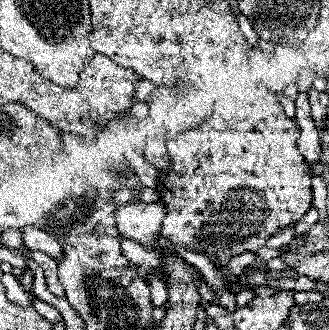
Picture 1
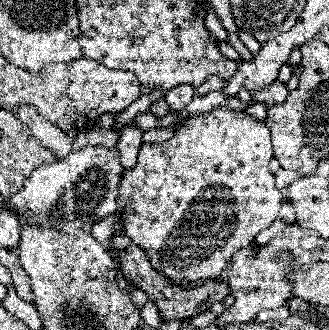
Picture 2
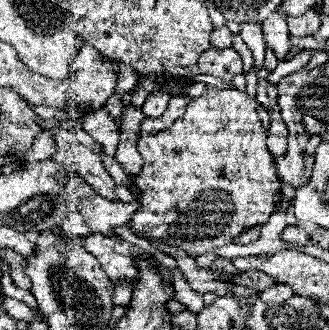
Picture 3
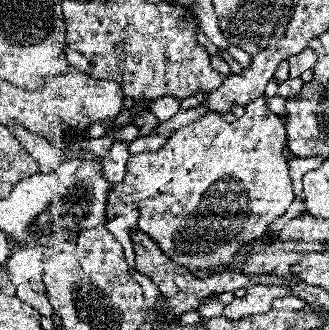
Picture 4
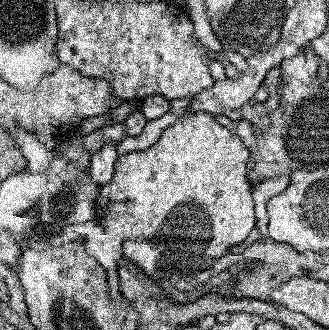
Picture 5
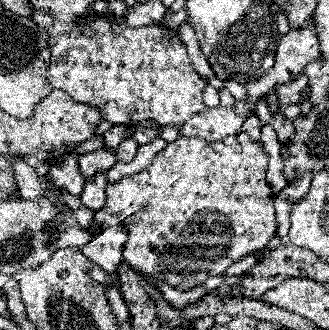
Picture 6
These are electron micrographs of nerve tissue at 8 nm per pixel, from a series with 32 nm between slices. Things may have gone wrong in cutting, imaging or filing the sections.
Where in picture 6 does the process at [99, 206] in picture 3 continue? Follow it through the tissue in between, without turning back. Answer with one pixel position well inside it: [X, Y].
[103, 244]

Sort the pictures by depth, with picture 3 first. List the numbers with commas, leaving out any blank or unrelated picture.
3, 1, 6, 5, 4, 2

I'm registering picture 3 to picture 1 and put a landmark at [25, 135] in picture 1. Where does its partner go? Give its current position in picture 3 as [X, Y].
[11, 122]

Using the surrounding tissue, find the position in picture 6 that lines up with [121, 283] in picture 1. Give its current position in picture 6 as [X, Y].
[82, 305]

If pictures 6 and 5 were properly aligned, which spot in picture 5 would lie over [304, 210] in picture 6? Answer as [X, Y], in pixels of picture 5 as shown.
[283, 205]

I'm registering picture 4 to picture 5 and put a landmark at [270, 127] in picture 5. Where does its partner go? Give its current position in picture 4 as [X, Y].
[305, 103]

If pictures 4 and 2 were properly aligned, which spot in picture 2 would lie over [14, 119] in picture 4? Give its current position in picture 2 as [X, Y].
[27, 108]

